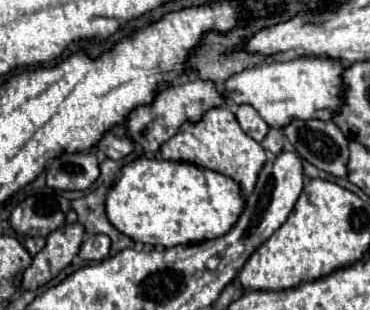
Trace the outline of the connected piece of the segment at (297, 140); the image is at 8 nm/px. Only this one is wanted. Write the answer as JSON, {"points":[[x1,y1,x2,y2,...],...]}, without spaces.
{"points":[[292,119,284,127,284,135,302,159,326,173,346,177,348,137,332,121]]}

